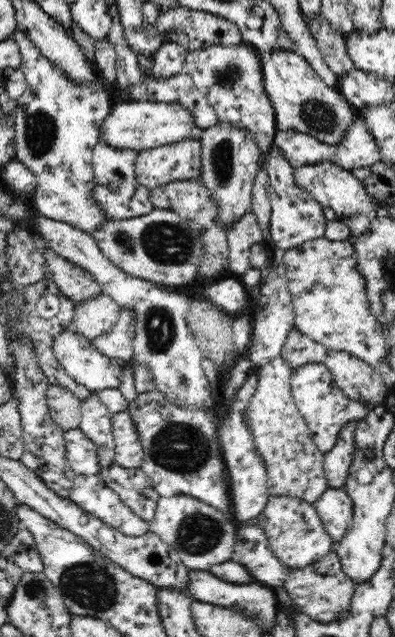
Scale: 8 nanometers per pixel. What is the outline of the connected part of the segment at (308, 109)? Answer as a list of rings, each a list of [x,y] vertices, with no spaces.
[[[276,50],[266,54],[257,51],[261,60],[264,87],[272,106],[274,106],[277,131],[298,131],[308,134],[319,141],[334,147],[344,141],[344,134],[352,122],[359,116],[359,111],[336,89],[332,89],[316,73],[306,58],[292,50]]]

